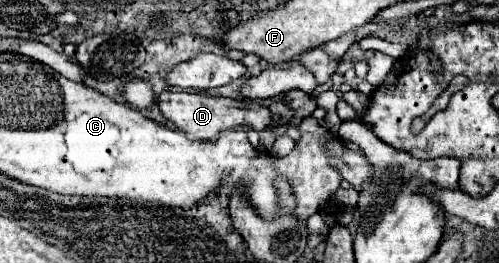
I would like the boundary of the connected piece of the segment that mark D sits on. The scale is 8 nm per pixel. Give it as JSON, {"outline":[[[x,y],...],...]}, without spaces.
{"outline":[[[164,90],[158,94],[156,100],[162,116],[170,120],[178,130],[186,132],[194,140],[214,140],[220,130],[238,126],[238,124],[248,124],[256,130],[262,130],[268,126],[270,120],[270,110],[258,104],[248,104],[244,100],[232,100],[232,98],[222,98],[222,96],[208,96],[202,92],[186,92],[186,90]]]}

